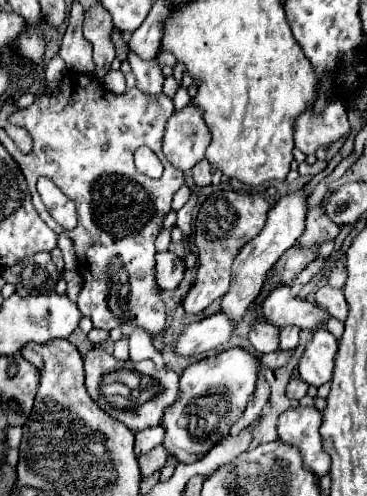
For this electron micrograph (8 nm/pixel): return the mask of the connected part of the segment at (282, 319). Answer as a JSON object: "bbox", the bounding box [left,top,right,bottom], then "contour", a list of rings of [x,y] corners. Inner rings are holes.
{"bbox":[263,286,331,330],"contour":[[[281,286],[267,296],[263,302],[263,316],[279,328],[291,324],[301,330],[319,330],[331,318],[325,308],[293,296],[289,286]]]}

